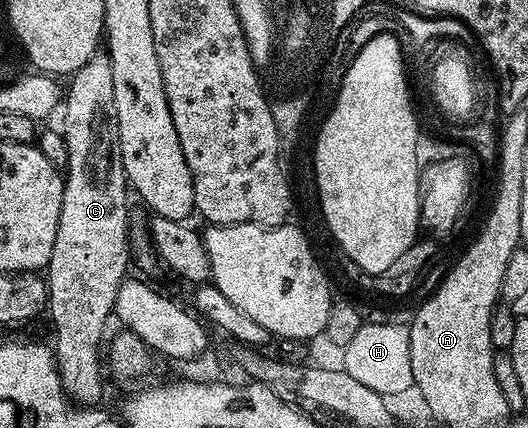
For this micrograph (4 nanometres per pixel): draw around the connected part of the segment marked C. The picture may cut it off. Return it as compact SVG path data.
M100 50L85 62L70 77L69 83L65 88L65 103L62 105L63 125L61 131L64 136L65 144L68 146L68 166L65 171L63 181L63 201L61 202L61 214L57 222L57 234L53 242L53 254L49 258L45 269L45 279L47 282L47 303L49 305L49 316L55 323L55 344L53 343L53 355L59 369L59 377L63 383L63 391L67 393L69 400L80 407L96 407L102 403L103 396L103 376L99 373L99 358L101 362L101 352L99 356L99 343L103 340L103 331L107 328L107 319L112 319L115 310L115 299L119 293L119 288L123 285L127 272L127 260L129 264L129 223L127 224L127 196L129 197L129 185L127 176L123 173L123 163L119 153L119 135L117 134L117 118L115 117L115 107L113 106L113 66L109 62L106 51Z

